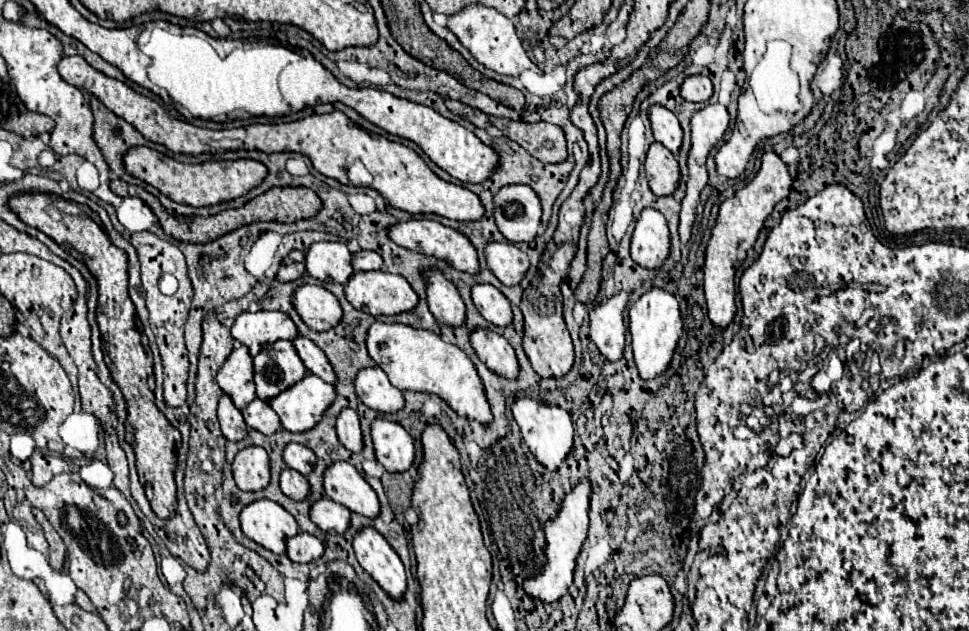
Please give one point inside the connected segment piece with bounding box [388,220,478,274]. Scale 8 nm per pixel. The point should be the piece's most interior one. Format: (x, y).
(426, 236)

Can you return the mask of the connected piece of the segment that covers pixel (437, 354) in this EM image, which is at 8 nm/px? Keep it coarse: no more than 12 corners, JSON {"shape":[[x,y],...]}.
{"shape":[[374,322],[370,358],[398,390],[492,420],[474,364],[440,334]]}

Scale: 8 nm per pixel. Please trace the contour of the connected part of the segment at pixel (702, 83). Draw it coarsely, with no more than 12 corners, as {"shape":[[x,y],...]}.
{"shape":[[686,76],[680,96],[688,102],[706,102],[712,96],[708,76]]}

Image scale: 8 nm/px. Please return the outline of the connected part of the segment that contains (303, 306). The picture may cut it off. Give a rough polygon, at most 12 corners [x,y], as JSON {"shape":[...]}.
{"shape":[[316,284],[292,292],[294,310],[310,330],[336,326],[342,308]]}

